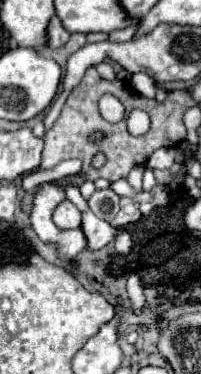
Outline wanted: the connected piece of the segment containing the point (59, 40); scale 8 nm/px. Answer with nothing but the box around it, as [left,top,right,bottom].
[48,16,70,48]

